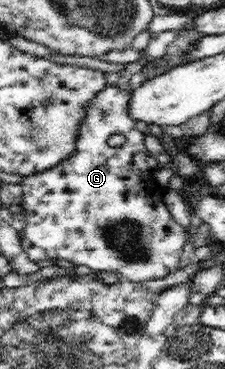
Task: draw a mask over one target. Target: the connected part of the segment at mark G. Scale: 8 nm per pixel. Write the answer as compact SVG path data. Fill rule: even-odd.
M109 86L109 92L105 92L105 96L101 96L101 100L97 100L97 112L93 112L93 124L89 124L89 128L85 128L85 140L81 140L81 152L73 152L73 164L65 164L65 168L57 168L57 172L49 172L49 176L37 176L37 180L25 180L25 177L28 176L23 176L21 181L23 193L22 211L26 214L26 225L22 230L21 246L33 262L51 258L68 260L75 265L89 266L95 272L103 271L121 274L122 280L129 283L143 283L157 280L157 278L165 278L179 269L179 258L181 258L181 251L187 238L183 231L184 228L173 219L167 209L167 205L163 204L163 198L156 196L155 190L159 186L149 182L149 178L152 178L154 171L147 165L148 151L143 143L144 135L135 127L135 121L129 115L129 98L130 94L127 91L119 87ZM113 134L123 134L125 136L125 142L121 147L109 146L109 138Z

